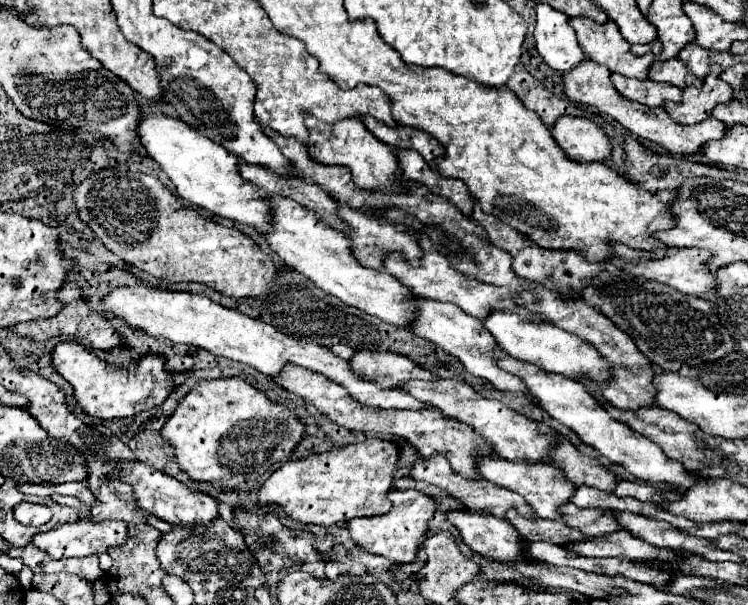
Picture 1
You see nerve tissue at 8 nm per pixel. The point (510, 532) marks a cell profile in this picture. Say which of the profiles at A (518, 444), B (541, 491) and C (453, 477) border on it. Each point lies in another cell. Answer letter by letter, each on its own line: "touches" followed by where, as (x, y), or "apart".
A: apart
B: apart
C: touches (483, 510)

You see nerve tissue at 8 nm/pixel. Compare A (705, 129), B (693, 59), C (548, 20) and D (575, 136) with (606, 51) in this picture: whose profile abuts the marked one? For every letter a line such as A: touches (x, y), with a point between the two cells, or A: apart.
A: touches (600, 64)
B: apart
C: touches (577, 38)
D: apart

